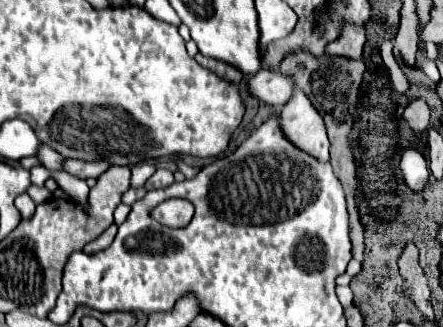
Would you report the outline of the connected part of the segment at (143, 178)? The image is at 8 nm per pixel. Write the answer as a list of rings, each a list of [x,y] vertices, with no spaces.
[[[139,163],[131,167],[131,186],[138,188],[144,185],[146,181],[153,175],[156,168],[149,163]]]

